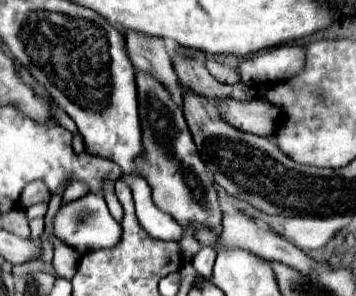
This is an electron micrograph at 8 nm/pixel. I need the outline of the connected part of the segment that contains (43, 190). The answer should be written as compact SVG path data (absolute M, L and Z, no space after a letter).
M35 180L35 182L29 182L21 194L21 206L23 208L29 208L37 202L45 202L51 198L51 192L47 190L47 186L41 182L41 180Z

